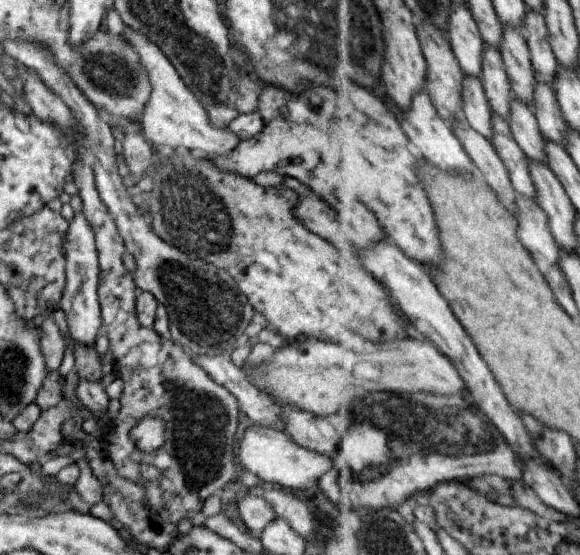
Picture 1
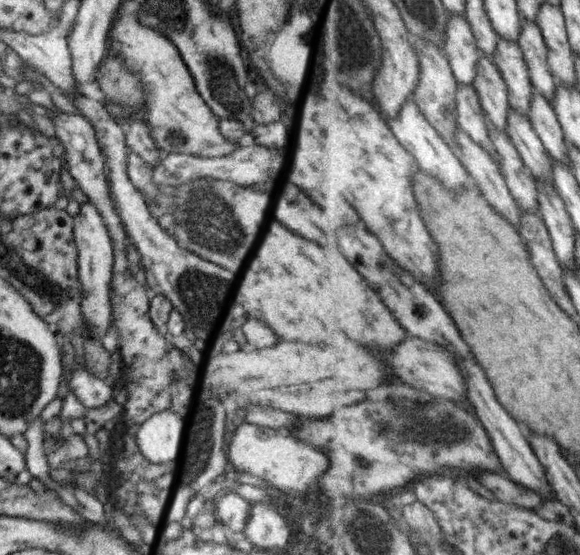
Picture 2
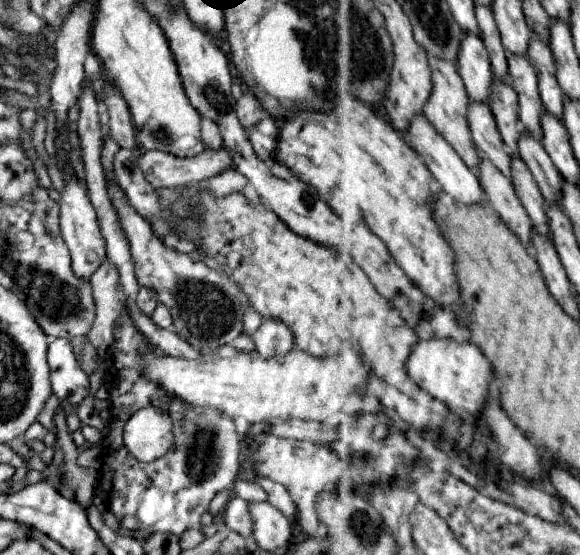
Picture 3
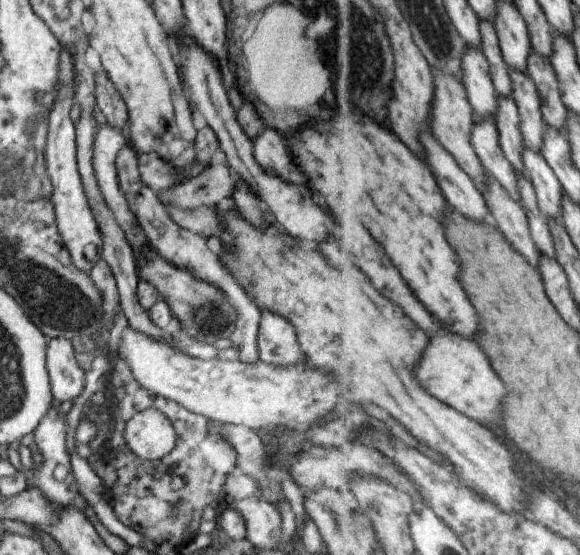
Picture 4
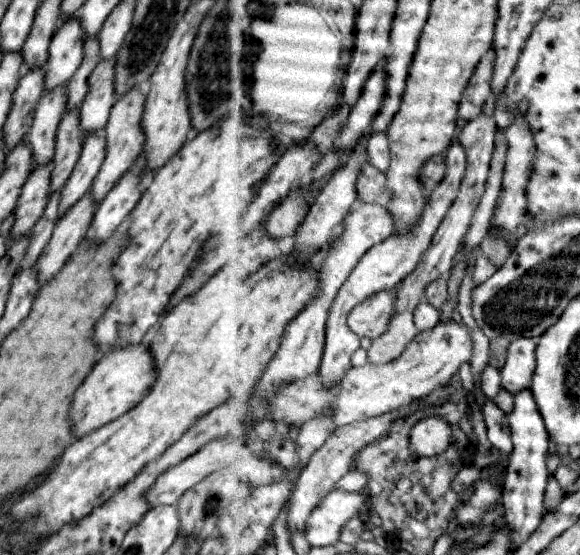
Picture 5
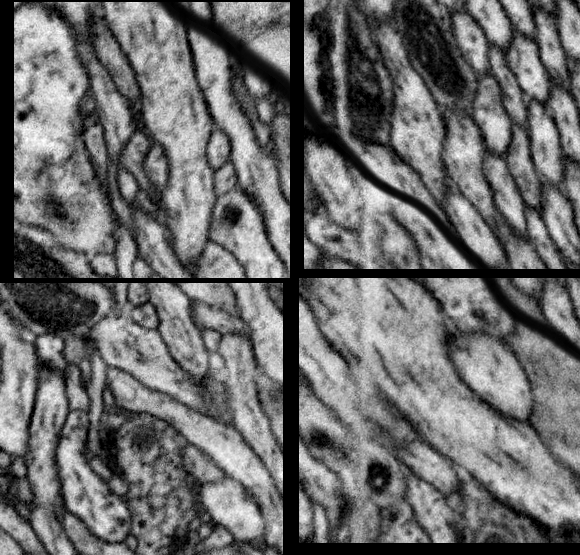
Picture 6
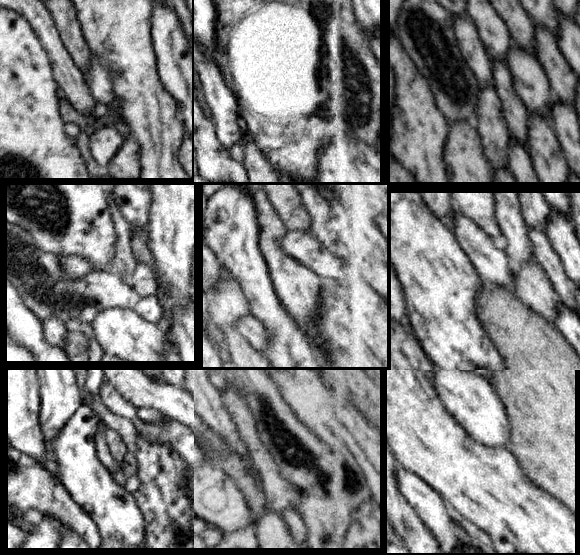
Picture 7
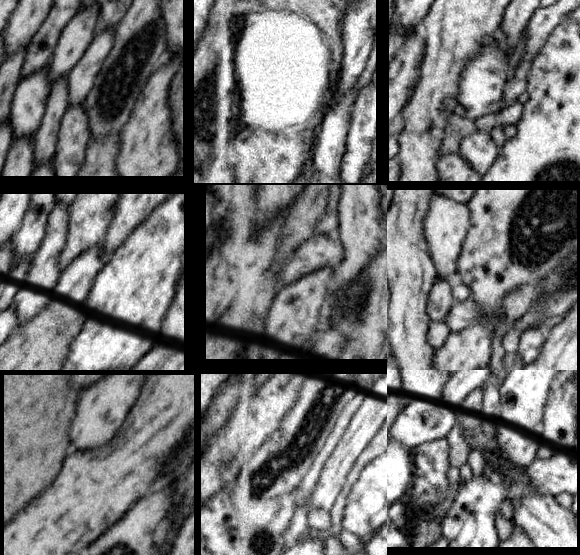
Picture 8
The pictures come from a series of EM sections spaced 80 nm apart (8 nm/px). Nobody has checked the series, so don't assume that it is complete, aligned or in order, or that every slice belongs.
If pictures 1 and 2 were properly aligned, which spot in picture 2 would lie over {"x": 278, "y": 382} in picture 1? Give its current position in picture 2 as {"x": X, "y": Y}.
{"x": 267, "y": 378}

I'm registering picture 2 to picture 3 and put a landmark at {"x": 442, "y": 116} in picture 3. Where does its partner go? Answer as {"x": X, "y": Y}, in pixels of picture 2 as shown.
{"x": 432, "y": 113}

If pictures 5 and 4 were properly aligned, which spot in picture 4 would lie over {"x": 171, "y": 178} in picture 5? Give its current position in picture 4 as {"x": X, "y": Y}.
{"x": 408, "y": 178}

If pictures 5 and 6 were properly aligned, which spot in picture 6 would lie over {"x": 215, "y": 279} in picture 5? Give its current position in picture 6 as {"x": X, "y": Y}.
{"x": 386, "y": 260}

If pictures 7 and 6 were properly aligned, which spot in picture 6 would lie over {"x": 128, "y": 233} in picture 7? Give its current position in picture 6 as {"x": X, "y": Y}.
{"x": 139, "y": 239}

